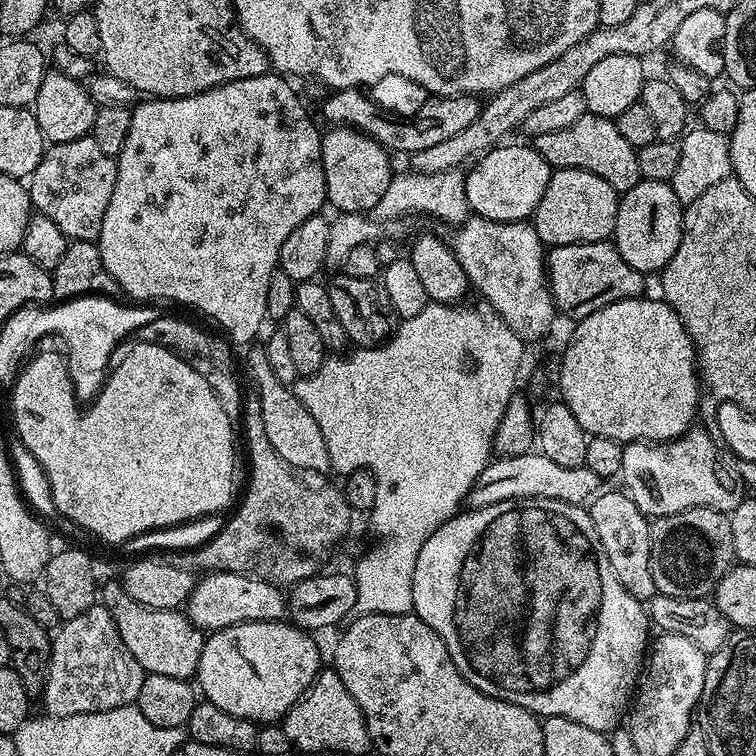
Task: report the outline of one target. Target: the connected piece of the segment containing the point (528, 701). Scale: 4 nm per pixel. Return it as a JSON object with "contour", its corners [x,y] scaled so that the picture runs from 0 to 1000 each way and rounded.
{"contour":[[[712,659],[708,664],[671,661],[642,672],[604,676],[589,693],[582,693],[579,701],[563,712],[558,728],[553,728],[545,779],[545,810],[554,820],[563,823],[563,828],[573,831],[585,849],[590,849],[590,860],[595,860],[595,870],[601,881],[606,881],[611,897],[616,897],[622,907],[638,913],[638,918],[680,929],[680,934],[690,934],[716,950],[754,950],[754,955],[770,955],[770,960],[780,960],[780,966],[800,971],[808,970],[819,959],[815,958],[819,952],[821,956],[860,857],[860,815],[853,800],[839,792],[823,770],[812,765],[812,754],[807,754],[807,738],[802,738],[802,728],[796,728],[796,717],[791,717],[791,701],[786,701],[786,690],[780,690],[776,671]]]}

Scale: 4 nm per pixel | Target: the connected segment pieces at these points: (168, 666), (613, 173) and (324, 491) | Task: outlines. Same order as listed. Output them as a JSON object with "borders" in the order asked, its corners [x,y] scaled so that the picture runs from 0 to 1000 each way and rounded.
{"borders":[[[[163,771],[136,774],[135,798],[146,807],[151,817],[151,828],[156,828],[156,839],[161,839],[161,849],[167,849],[167,860],[183,870],[192,890],[220,892],[220,897],[235,897],[253,901],[262,886],[262,876],[267,870],[271,837],[261,831],[247,813],[238,807],[204,807],[190,804],[172,786],[167,786]]],[[[774,151],[765,156],[765,161],[749,167],[749,172],[712,177],[706,183],[706,194],[712,204],[717,204],[717,209],[722,209],[730,224],[763,222],[791,230],[791,235],[802,235],[802,241],[807,241],[817,257],[833,253],[849,235],[844,225],[843,197],[833,193],[828,183],[823,183],[813,157],[802,153]]],[[[336,516],[329,517],[329,524],[327,520],[320,534],[321,561],[328,575],[328,608],[333,612],[323,663],[311,668],[312,679],[298,687],[296,698],[280,714],[249,729],[224,729],[220,739],[225,749],[241,749],[241,754],[257,758],[303,757],[385,775],[425,755],[423,739],[459,706],[468,679],[448,644],[406,646],[381,612],[368,606],[352,579],[344,522]]]]}

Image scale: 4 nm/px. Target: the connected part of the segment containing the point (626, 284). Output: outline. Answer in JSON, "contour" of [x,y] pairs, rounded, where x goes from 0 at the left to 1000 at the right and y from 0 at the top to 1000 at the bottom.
{"contour":[[[804,317],[726,327],[722,353],[725,380],[730,384],[730,398],[735,401],[737,414],[742,419],[758,418],[762,426],[786,415],[786,410],[796,410],[796,405],[807,405],[807,399],[849,392],[854,386],[853,361],[839,357],[839,352],[833,352],[833,347],[817,336],[813,321]]]}

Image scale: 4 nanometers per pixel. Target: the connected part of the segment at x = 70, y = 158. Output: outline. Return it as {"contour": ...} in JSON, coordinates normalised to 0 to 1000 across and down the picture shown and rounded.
{"contour":[[[118,177],[98,188],[63,190],[56,204],[56,214],[50,214],[34,247],[44,276],[71,292],[91,319],[127,320],[135,304],[135,283],[140,283],[140,272],[146,272],[146,257],[151,257],[152,239],[152,210],[142,206]]]}

